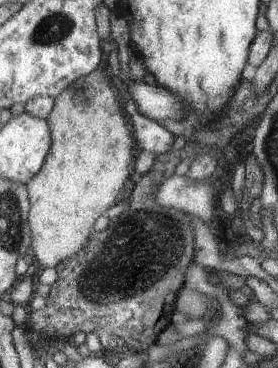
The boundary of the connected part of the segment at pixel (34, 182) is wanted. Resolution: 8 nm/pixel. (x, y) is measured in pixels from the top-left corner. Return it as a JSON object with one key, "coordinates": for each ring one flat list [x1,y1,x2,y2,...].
{"coordinates":[[104,62,90,73,77,77,54,98,52,109,46,116,50,129,50,147,40,169,25,183,29,201,27,222,31,235,30,246,32,255,42,267,55,268,62,259,72,257,82,249,82,243,88,237,94,219,98,219,102,211,114,205,116,195,128,179,130,163,135,155,133,134,116,97,117,90,109,78]]}

